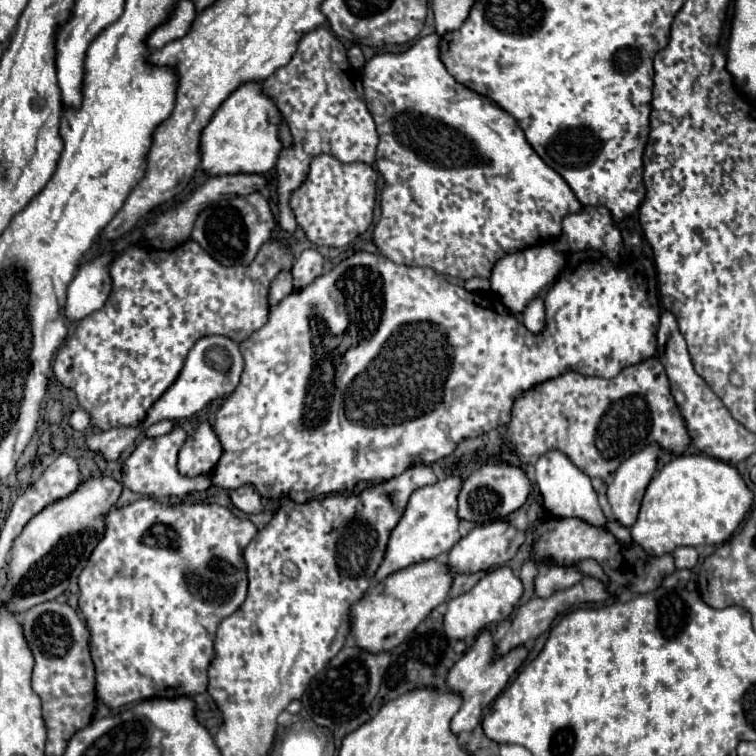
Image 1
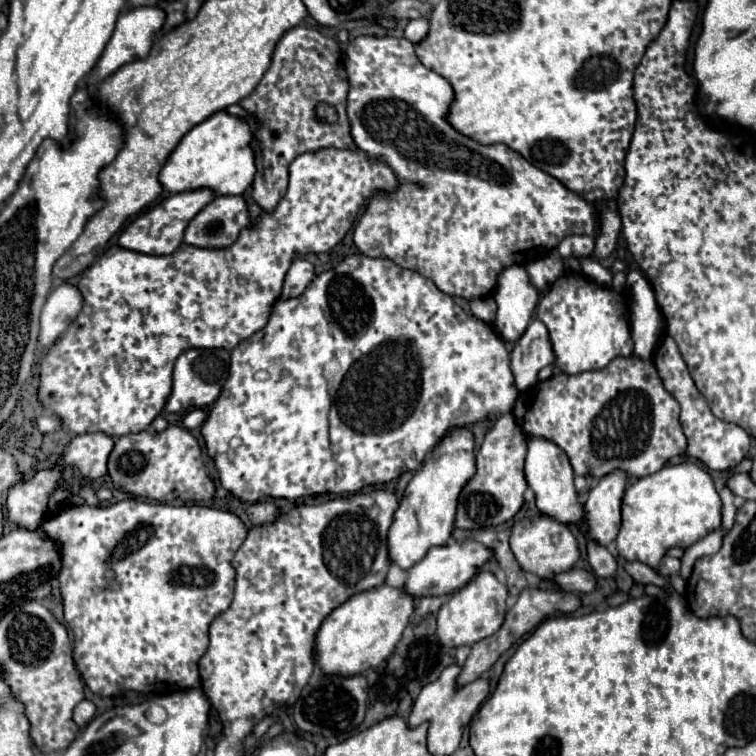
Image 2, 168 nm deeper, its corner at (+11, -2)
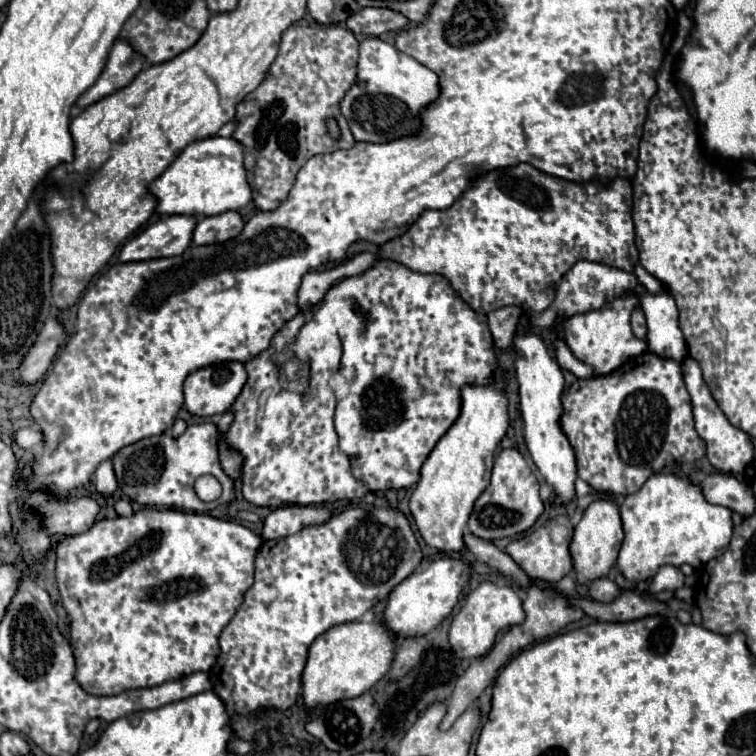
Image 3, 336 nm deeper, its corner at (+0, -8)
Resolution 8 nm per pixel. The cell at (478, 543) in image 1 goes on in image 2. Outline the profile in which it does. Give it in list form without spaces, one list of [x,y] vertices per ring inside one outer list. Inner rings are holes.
[[[462,539],[462,541],[456,541],[452,545],[432,547],[422,561],[418,561],[414,567],[408,569],[408,579],[404,583],[404,589],[414,599],[420,599],[426,595],[454,593],[460,587],[464,587],[476,575],[476,571],[490,561],[490,557],[494,557],[494,551],[484,547],[480,541],[474,541],[474,539]]]

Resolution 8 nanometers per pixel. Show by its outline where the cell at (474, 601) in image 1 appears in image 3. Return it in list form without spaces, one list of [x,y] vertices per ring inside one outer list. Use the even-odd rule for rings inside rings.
[[[483,581],[483,583],[479,583],[477,589],[473,589],[467,595],[463,607],[453,617],[453,623],[451,623],[451,629],[449,629],[451,649],[455,651],[455,655],[459,659],[481,657],[481,655],[485,655],[493,647],[495,637],[497,637],[497,633],[501,629],[505,629],[509,625],[523,623],[523,619],[525,619],[525,611],[523,611],[521,599],[513,591],[513,587],[509,587],[509,585],[495,585],[491,581]]]

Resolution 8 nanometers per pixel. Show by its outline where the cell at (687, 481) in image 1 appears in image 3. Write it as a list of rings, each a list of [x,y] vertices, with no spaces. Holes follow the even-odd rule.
[[[673,473],[651,475],[637,493],[631,493],[623,499],[623,503],[619,505],[619,513],[623,521],[625,539],[617,557],[617,567],[627,581],[647,581],[663,565],[681,567],[683,563],[689,563],[691,567],[701,567],[709,559],[719,557],[719,553],[723,553],[723,549],[727,549],[731,541],[731,511],[727,507],[707,503],[697,485],[689,483],[687,477],[679,477]]]

